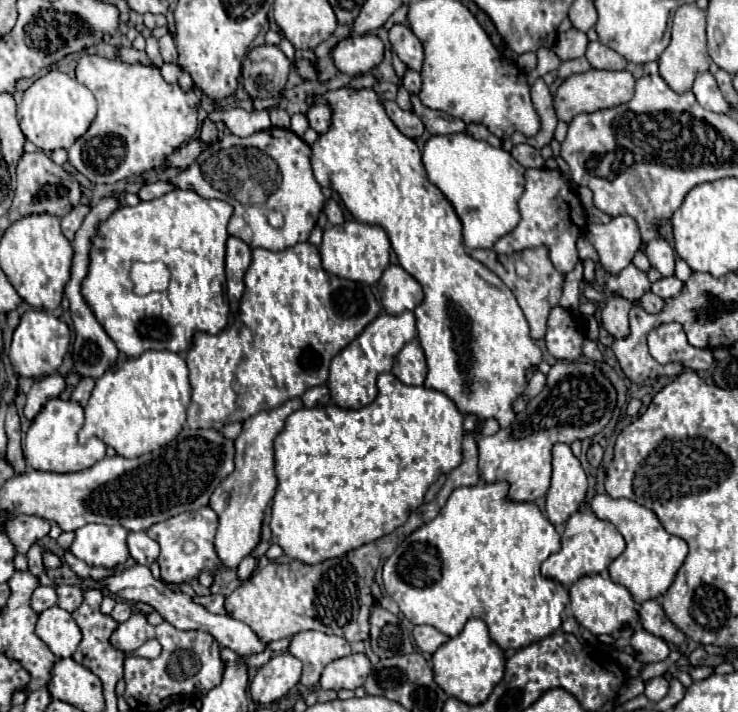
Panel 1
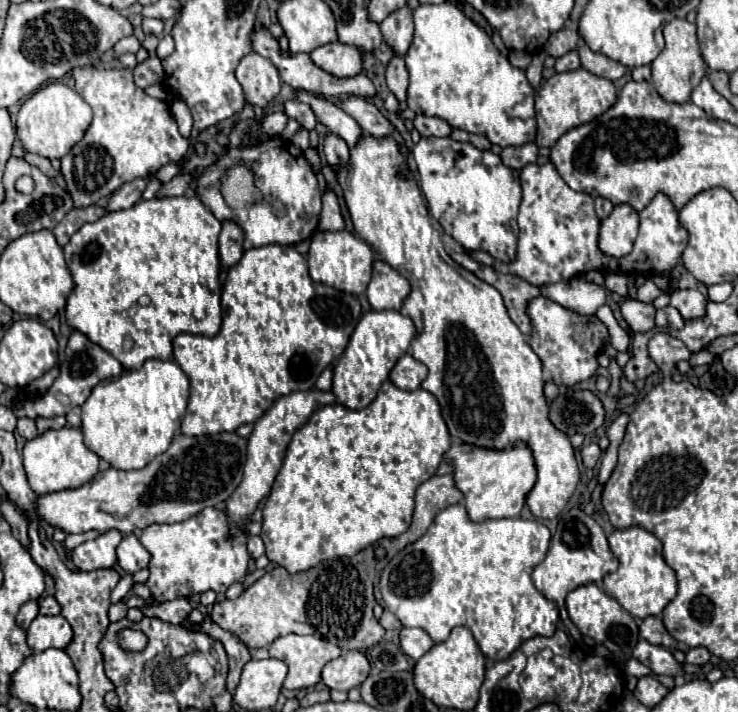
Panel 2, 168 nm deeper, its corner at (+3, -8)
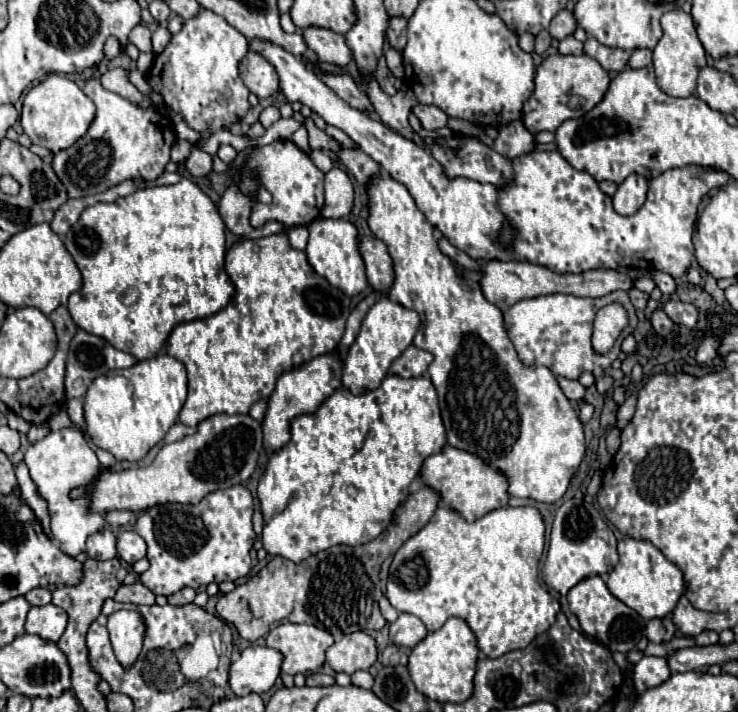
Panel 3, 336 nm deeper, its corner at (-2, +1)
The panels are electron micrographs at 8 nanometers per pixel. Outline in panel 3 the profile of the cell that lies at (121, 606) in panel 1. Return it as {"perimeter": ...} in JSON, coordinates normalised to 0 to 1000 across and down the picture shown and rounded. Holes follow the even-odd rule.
{"perimeter":[[[182,817],[182,820],[176,820],[176,823],[165,820],[163,829],[160,829],[157,837],[154,837],[157,846],[190,850],[210,848],[210,841],[211,836],[203,827],[198,826],[195,820],[190,820],[190,817]]]}

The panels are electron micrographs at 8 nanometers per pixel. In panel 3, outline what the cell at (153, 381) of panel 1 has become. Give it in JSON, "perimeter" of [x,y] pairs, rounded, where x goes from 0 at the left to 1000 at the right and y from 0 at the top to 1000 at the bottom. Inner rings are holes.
{"perimeter":[[[211,497],[179,517],[157,520],[130,531],[114,556],[114,587],[127,626],[146,632],[157,646],[187,649],[211,626],[241,590],[255,553],[249,514],[228,500]]]}

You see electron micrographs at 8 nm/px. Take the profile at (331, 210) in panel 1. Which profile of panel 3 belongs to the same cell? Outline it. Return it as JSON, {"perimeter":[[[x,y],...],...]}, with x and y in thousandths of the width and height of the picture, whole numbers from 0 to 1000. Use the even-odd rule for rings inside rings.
{"perimeter":[[[450,236],[442,242],[442,284],[436,289],[439,306],[466,306],[477,295],[480,281],[480,261],[472,250],[472,244],[461,236]]]}

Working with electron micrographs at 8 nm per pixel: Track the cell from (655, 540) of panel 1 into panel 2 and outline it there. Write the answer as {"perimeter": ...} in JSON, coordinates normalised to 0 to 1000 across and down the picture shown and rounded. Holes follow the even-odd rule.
{"perimeter":[[[866,737],[833,743],[825,749],[822,757],[828,774],[839,782],[839,799],[833,805],[822,805],[817,813],[817,827],[822,830],[822,836],[836,841],[860,867],[871,869],[879,864],[893,864],[917,833],[915,802],[901,791],[896,777],[898,763],[885,749]]]}

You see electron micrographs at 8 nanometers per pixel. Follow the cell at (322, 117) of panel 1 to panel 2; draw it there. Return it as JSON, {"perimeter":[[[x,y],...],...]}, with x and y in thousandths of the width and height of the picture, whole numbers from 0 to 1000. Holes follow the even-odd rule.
{"perimeter":[[[446,187],[438,198],[438,215],[440,223],[449,235],[459,235],[473,223],[473,206],[470,201],[465,201],[465,195],[459,195],[459,190]]]}

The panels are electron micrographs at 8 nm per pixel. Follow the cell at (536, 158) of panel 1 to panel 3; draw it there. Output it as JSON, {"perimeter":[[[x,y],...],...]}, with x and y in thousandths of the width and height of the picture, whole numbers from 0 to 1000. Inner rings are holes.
{"perimeter":[[[694,169],[678,180],[675,194],[667,205],[675,216],[683,216],[688,222],[713,216],[724,208],[724,191],[710,180],[705,169]]]}

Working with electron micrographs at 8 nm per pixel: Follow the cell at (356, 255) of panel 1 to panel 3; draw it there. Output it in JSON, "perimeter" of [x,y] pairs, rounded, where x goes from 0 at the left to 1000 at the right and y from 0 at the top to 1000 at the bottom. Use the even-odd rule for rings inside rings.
{"perimeter":[[[436,306],[436,309],[425,309],[417,317],[417,326],[420,326],[420,334],[412,354],[417,360],[417,371],[428,379],[428,385],[442,390],[447,402],[466,407],[466,413],[472,416],[491,413],[499,404],[499,393],[496,393],[496,376],[485,351],[485,326],[480,315],[461,306],[458,309]]]}

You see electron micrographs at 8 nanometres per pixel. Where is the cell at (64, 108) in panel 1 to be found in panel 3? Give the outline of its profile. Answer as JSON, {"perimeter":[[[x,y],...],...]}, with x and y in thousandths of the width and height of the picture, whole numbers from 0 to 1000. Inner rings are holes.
{"perimeter":[[[65,104],[51,121],[43,121],[35,132],[27,171],[43,202],[51,202],[70,213],[81,213],[87,208],[95,208],[108,191],[117,188],[122,171],[127,169],[127,160],[127,143],[98,112],[81,104]]]}

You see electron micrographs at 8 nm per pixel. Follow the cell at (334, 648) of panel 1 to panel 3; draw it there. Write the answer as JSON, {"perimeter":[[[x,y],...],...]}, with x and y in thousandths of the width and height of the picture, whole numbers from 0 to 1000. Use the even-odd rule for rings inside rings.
{"perimeter":[[[388,874],[388,876],[379,876],[371,885],[366,885],[360,893],[360,907],[377,913],[385,921],[382,944],[388,944],[393,949],[398,949],[404,944],[428,944],[439,933],[442,910],[447,910],[450,904],[453,904],[450,890],[444,890],[442,885],[434,885],[428,879],[420,879],[420,876]]]}

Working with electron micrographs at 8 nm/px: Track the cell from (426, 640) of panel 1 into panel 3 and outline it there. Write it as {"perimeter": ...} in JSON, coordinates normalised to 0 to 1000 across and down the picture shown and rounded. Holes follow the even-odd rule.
{"perimeter":[[[542,862],[537,874],[528,876],[528,899],[531,904],[537,907],[550,907],[550,910],[558,910],[564,907],[564,902],[569,902],[575,893],[580,890],[577,879],[572,876],[569,868],[564,868],[561,862]]]}

